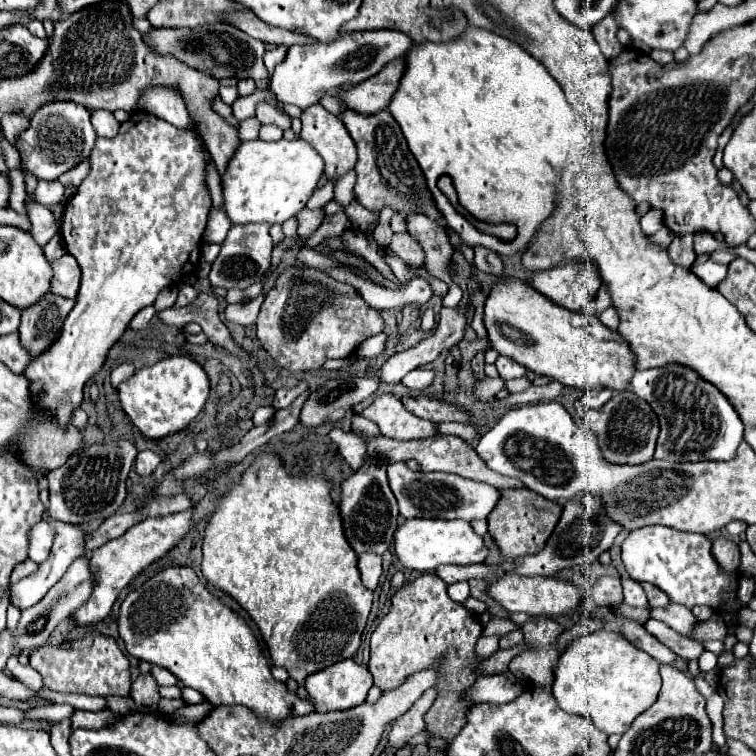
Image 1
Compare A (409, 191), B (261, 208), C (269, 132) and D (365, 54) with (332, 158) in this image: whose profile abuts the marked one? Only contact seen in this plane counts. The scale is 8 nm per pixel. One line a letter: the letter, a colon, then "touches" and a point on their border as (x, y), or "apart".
A: touches (351, 138)
B: touches (315, 150)
C: apart
D: touches (310, 104)

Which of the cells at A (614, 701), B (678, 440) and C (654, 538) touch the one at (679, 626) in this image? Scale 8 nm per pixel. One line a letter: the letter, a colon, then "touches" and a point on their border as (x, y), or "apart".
A: apart
B: apart
C: touches (681, 604)

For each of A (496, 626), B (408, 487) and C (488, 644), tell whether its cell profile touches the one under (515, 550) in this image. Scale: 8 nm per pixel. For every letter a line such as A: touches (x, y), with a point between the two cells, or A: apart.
A: apart
B: touches (496, 504)
C: apart

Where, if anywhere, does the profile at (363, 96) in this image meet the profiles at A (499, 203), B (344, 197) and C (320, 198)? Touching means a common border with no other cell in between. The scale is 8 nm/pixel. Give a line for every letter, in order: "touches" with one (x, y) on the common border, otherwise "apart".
A: touches (399, 81)
B: apart
C: apart

